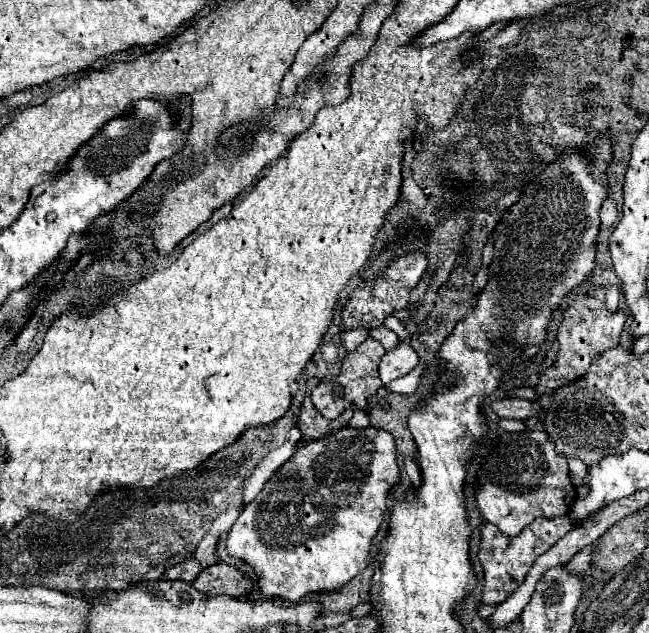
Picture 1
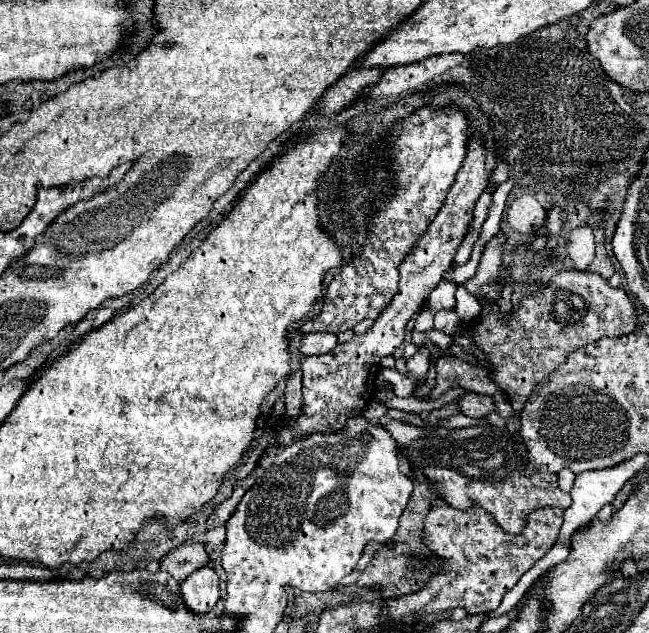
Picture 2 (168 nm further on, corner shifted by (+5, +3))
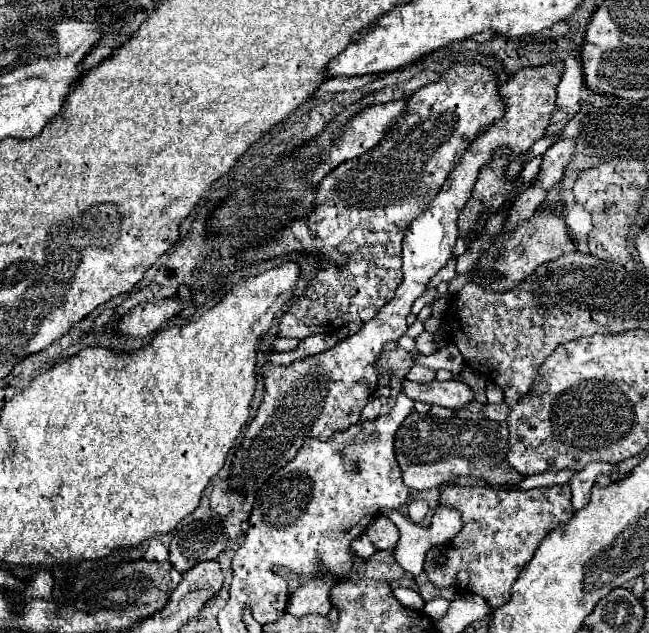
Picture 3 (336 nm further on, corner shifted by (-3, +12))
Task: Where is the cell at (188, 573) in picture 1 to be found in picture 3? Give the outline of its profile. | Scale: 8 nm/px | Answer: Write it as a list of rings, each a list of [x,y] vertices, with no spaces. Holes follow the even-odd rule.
[[[203,496],[199,508],[195,512],[191,512],[181,524],[177,524],[173,538],[171,538],[171,550],[169,550],[169,560],[171,564],[179,570],[179,572],[187,572],[189,568],[193,568],[197,562],[203,560],[217,560],[221,552],[225,552],[229,548],[229,534],[223,528],[223,522],[217,514],[213,514],[209,510],[207,504],[207,496]]]

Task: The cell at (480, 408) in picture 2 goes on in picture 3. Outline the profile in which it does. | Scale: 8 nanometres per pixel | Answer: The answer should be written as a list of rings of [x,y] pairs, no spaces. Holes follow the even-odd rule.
[[[411,380],[401,382],[401,392],[411,398],[411,400],[421,400],[427,404],[437,404],[437,406],[447,406],[453,410],[465,408],[473,400],[473,392],[469,386],[465,386],[459,380],[449,380],[449,382],[429,382],[429,384],[419,384]]]

